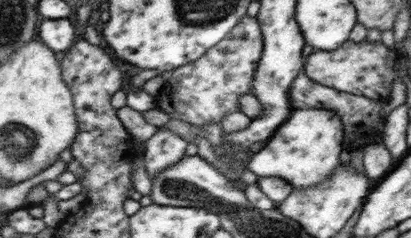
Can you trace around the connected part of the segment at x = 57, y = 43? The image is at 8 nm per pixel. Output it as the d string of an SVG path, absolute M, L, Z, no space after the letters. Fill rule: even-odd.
M46 19L41 23L39 29L40 39L55 52L69 52L73 47L75 39L80 31L78 23L71 23L65 19Z

